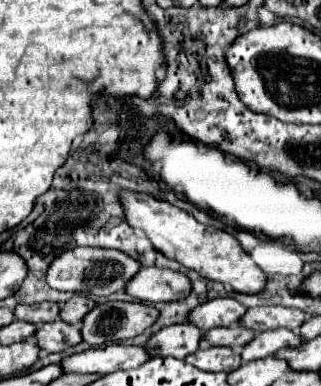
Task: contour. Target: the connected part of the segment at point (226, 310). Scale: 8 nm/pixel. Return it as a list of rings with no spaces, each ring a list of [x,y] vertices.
[[[233,297],[211,299],[189,313],[189,323],[199,327],[201,331],[213,327],[229,327],[231,323],[237,323],[245,311],[247,309]]]

